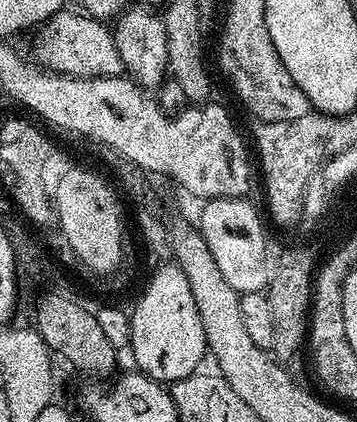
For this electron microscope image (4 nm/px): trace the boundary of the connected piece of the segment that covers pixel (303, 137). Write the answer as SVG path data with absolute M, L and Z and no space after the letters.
M311 111L300 119L291 119L290 122L261 121L256 125L256 149L260 152L260 169L264 172L264 189L268 192L268 209L272 212L271 220L276 225L281 221L292 221L292 217L296 217L296 213L300 213L300 189L304 189L304 181L308 181L308 173L312 173L312 165L316 165L316 161L320 161L320 157L324 157L324 153L332 153L332 149L336 149L336 123L337 117L330 117L327 113Z

